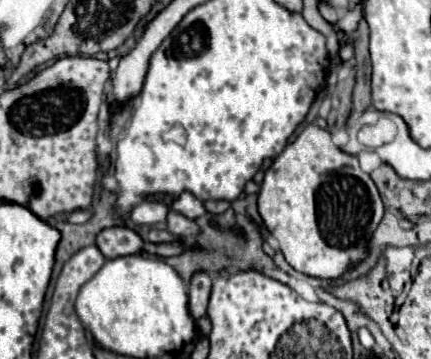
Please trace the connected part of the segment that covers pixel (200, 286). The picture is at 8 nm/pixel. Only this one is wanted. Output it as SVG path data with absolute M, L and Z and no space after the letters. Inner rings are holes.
M207 273L193 275L191 285L189 285L189 313L193 315L195 321L205 317L209 295L211 295L211 279L209 279L209 275Z

